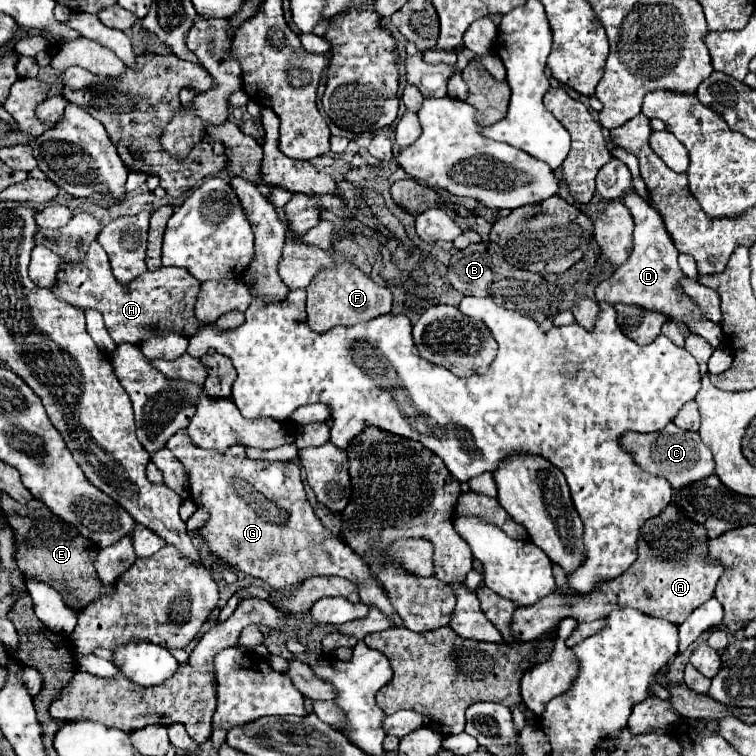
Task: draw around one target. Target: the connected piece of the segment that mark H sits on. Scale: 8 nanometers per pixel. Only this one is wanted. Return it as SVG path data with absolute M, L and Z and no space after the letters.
M92 242L88 254L82 264L62 264L56 282L56 296L70 302L72 306L86 310L96 308L106 322L106 330L110 332L116 344L130 342L138 344L148 336L148 326L152 322L160 322L162 326L182 334L192 336L196 328L202 324L194 318L194 302L198 296L200 282L186 272L186 268L158 268L154 272L144 272L132 284L122 286L116 282L110 270L110 262L106 252L98 242Z

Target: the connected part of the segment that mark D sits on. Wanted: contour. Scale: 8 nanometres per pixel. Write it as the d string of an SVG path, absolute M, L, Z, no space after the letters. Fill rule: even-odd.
M630 188L630 192L626 192L626 196L622 196L620 200L622 204L626 204L634 220L634 248L626 264L622 264L608 280L596 286L596 300L608 304L622 302L642 306L650 312L660 312L670 320L678 320L682 324L686 316L706 320L702 308L698 308L698 304L694 304L694 300L690 300L690 296L682 292L680 280L684 278L684 272L678 266L678 250L674 248L674 242L668 236L660 214L642 196L638 196L634 188Z

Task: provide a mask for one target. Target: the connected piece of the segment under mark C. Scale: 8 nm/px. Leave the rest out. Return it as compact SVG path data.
M674 424L666 426L662 432L652 432L652 434L638 434L638 432L624 432L620 436L620 446L634 458L634 462L654 474L662 476L670 482L674 490L684 488L686 484L698 482L714 474L714 458L710 448L700 440L698 432L686 432L680 428L674 428Z

